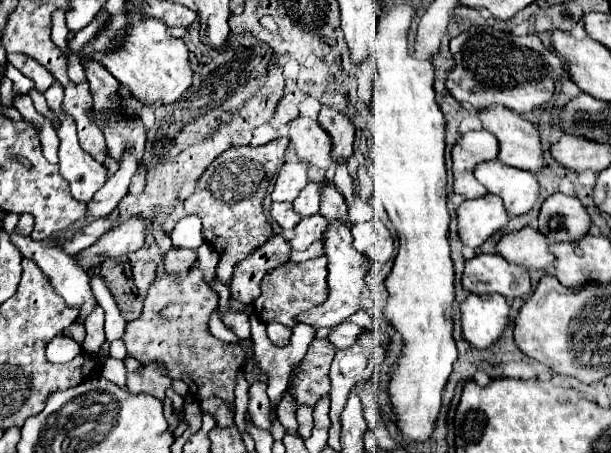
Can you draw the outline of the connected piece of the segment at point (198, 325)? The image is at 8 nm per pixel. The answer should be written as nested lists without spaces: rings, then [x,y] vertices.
[[[197,266],[185,276],[177,274],[177,278],[165,272],[151,284],[141,316],[127,322],[123,334],[127,354],[141,364],[163,362],[165,376],[187,382],[189,392],[197,396],[197,400],[217,396],[223,402],[233,404],[235,372],[243,366],[243,350],[253,348],[253,342],[227,344],[213,338],[207,330],[207,322],[215,308],[217,294],[203,282],[203,274]]]

